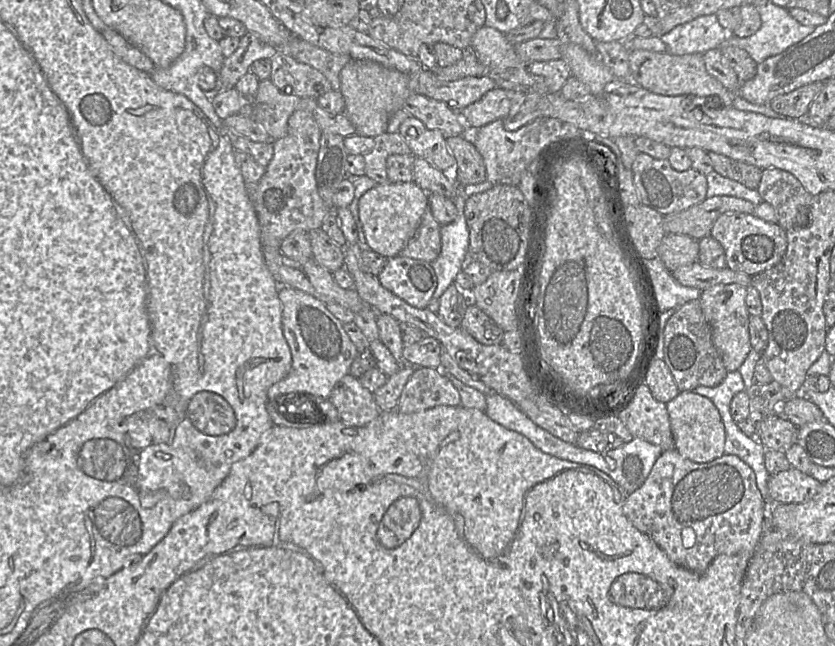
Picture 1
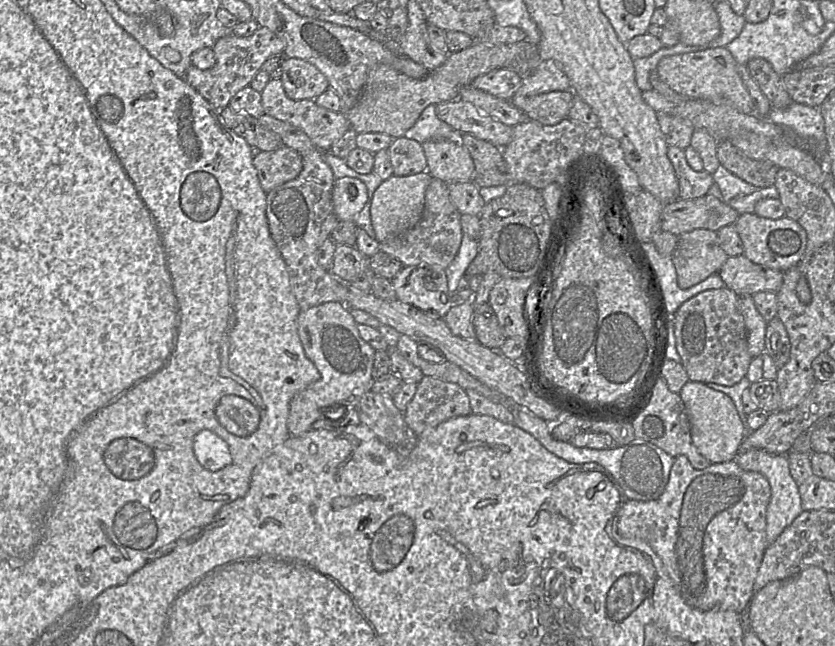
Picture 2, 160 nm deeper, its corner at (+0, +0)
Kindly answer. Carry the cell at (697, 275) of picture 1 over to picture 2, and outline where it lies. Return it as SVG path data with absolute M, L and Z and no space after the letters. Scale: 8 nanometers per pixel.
M743 254L729 257L718 271L724 287L739 295L758 292L777 292L783 281L783 272L753 263Z

